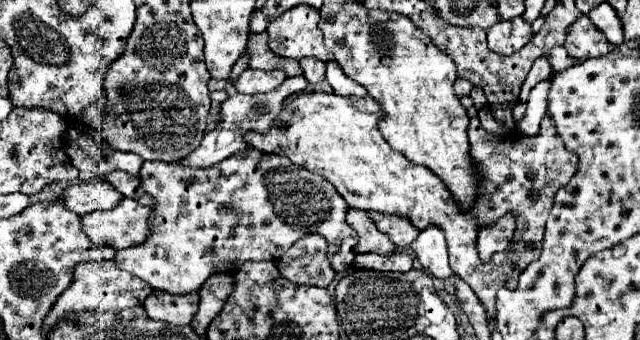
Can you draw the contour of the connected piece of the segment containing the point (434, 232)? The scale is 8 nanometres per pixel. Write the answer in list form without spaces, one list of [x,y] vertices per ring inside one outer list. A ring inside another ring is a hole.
[[[429,225],[419,233],[419,237],[413,241],[411,249],[415,251],[417,259],[425,269],[429,269],[431,275],[435,277],[449,277],[453,271],[449,267],[449,257],[447,257],[447,241],[443,229],[437,225]]]

